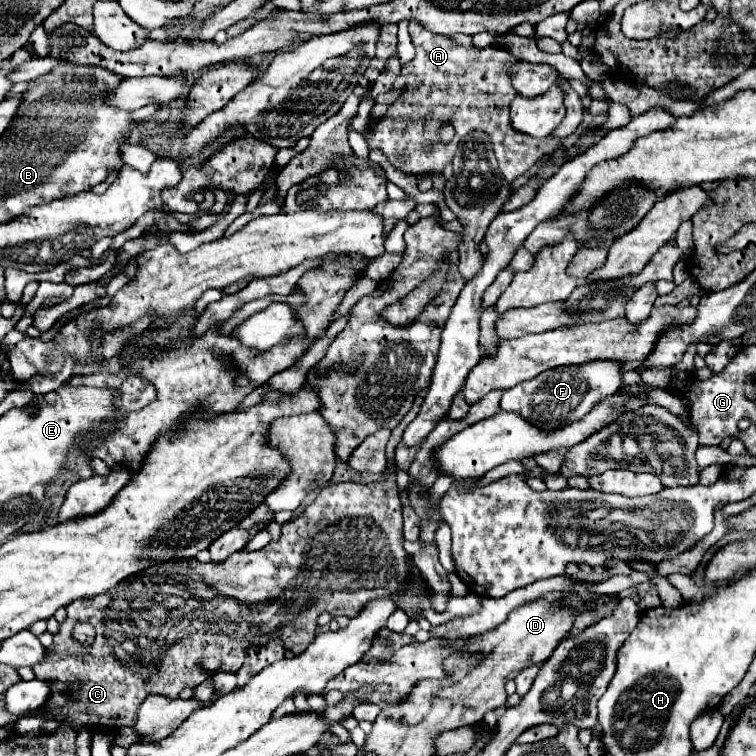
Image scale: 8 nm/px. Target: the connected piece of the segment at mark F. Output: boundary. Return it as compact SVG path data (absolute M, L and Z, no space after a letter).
M597 360L577 366L559 366L541 372L537 378L521 382L501 396L501 408L507 412L517 412L527 422L545 432L563 428L565 424L577 422L587 416L597 402L605 396L613 396L621 386L621 366L611 360Z

